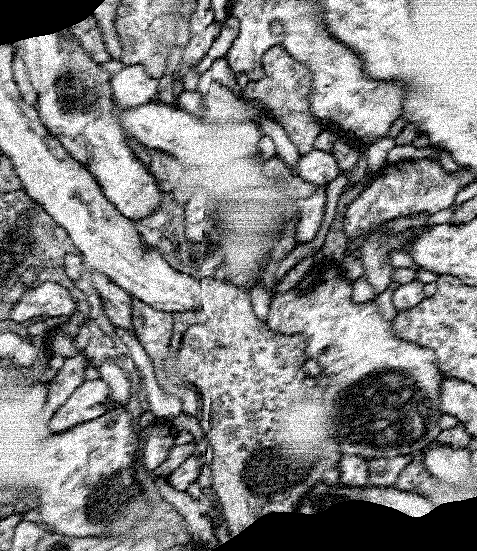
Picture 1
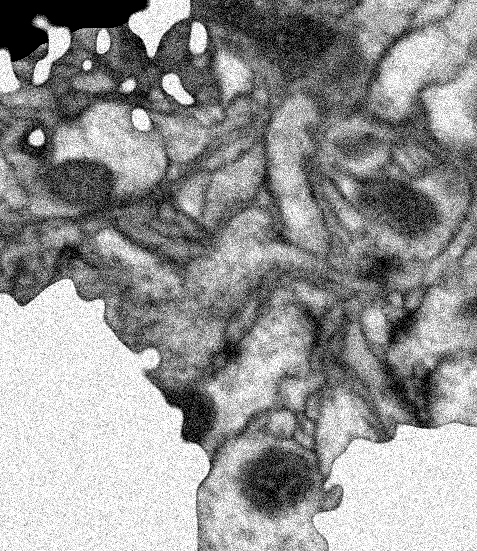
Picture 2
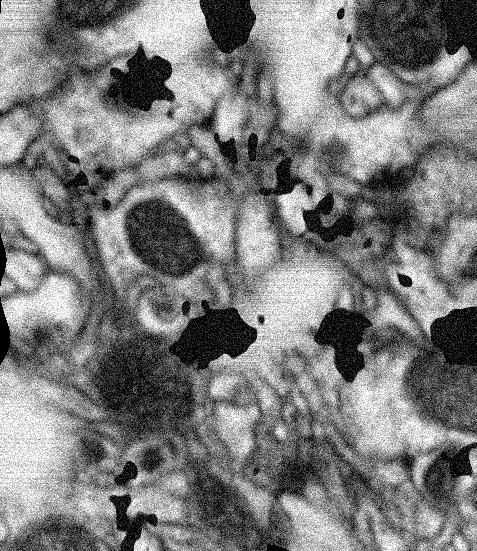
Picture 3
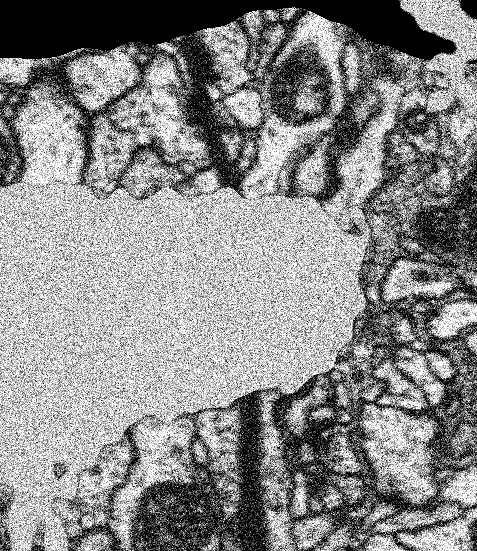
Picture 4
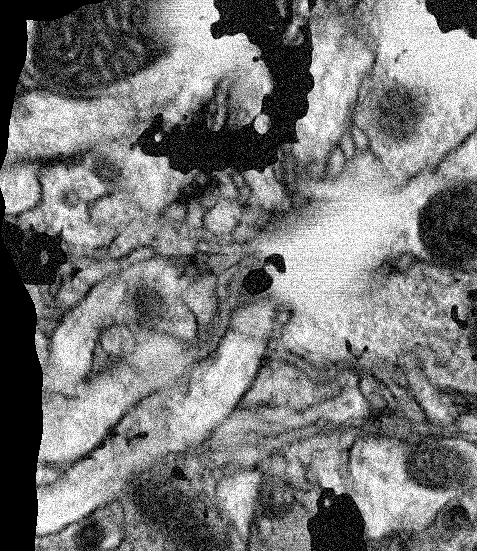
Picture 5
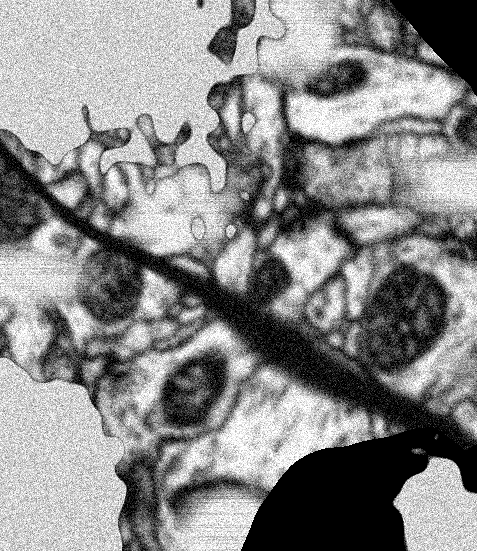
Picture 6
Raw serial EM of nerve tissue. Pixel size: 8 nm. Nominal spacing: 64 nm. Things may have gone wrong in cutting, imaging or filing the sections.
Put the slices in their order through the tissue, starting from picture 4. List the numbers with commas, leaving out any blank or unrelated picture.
4, 1, 5, 2, 3, 6

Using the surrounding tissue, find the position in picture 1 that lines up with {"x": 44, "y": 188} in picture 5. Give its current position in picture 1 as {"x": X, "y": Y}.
{"x": 278, "y": 0}

